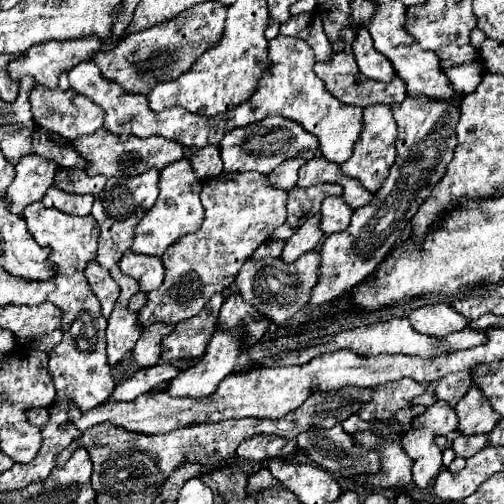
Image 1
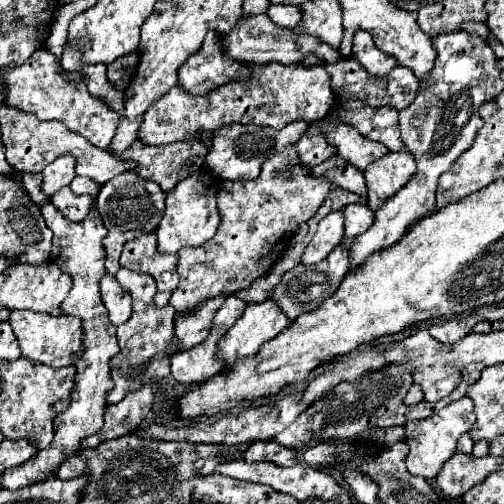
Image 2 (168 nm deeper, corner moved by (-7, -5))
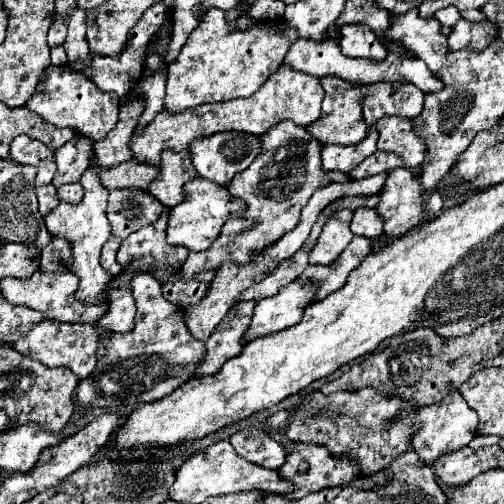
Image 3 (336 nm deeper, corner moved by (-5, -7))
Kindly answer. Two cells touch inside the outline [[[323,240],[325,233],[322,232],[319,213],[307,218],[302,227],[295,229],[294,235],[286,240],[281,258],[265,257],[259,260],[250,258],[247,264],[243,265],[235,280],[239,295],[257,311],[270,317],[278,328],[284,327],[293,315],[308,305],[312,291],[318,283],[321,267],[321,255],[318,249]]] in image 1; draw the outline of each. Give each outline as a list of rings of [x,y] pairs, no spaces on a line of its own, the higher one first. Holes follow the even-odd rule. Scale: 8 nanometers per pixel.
[[[319,213],[307,218],[302,227],[295,229],[294,235],[286,240],[281,259],[284,263],[294,263],[303,253],[319,249],[323,240],[325,233],[322,232]]]
[[[318,249],[303,253],[294,263],[284,263],[281,258],[273,257],[259,260],[250,258],[243,265],[239,276],[236,276],[235,284],[246,303],[250,303],[257,311],[270,317],[278,328],[282,328],[293,315],[308,305],[320,277],[320,267],[321,255]]]

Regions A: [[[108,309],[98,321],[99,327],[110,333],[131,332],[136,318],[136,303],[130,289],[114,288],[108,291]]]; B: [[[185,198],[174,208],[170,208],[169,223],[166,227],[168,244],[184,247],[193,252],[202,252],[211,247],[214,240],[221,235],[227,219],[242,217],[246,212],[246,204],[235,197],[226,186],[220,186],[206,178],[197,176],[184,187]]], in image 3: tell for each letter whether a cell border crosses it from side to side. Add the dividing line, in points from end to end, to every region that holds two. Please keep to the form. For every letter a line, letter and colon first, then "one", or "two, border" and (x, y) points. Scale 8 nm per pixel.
A: one
B: one

